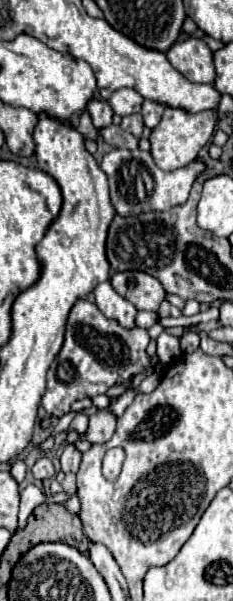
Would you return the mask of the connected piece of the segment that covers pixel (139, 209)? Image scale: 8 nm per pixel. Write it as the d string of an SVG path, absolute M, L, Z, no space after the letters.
M113 149L109 151L103 161L101 169L109 177L109 189L111 189L111 203L115 211L123 217L137 215L145 211L165 211L177 205L183 205L189 197L193 181L205 171L205 163L201 159L195 159L193 163L179 167L177 171L161 171L155 163L149 151L129 151L129 149Z

